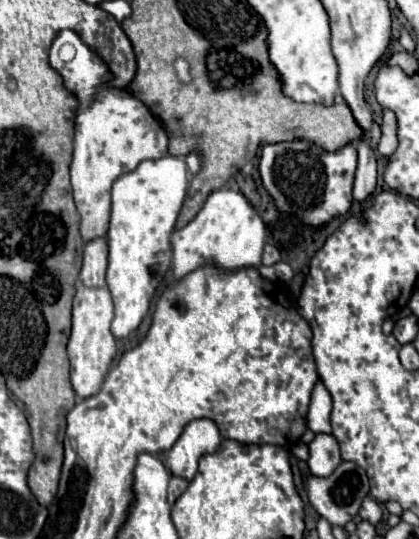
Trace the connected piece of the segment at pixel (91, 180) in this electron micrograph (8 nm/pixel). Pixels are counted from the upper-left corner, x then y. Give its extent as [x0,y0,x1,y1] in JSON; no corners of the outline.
[50,29,170,241]

